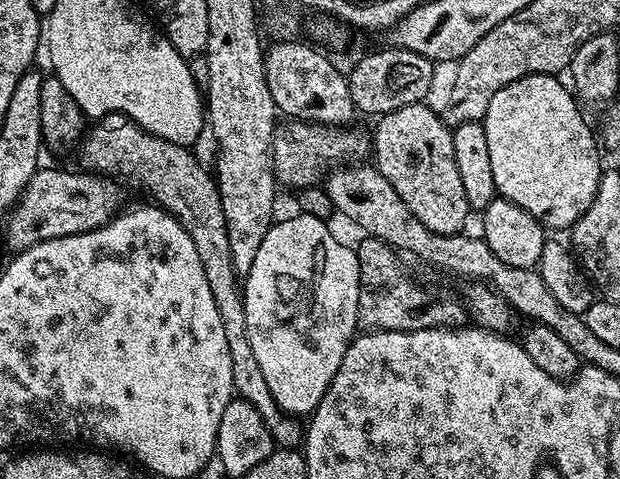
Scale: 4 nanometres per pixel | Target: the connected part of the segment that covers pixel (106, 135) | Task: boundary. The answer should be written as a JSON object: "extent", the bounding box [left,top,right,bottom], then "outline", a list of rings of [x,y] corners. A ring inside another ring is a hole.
{"extent":[80,114,303,448],"outline":[[[111,114],[104,120],[97,120],[86,129],[80,143],[81,162],[86,171],[106,176],[120,176],[122,179],[130,178],[133,182],[153,193],[152,201],[162,210],[169,211],[183,224],[187,236],[195,243],[195,249],[199,251],[199,260],[203,264],[203,273],[207,276],[207,284],[211,288],[211,296],[215,296],[215,308],[219,308],[219,320],[223,320],[223,332],[227,336],[227,352],[231,352],[231,380],[236,397],[247,400],[259,416],[263,416],[263,422],[271,432],[274,443],[281,448],[297,448],[303,442],[303,426],[292,414],[286,414],[279,408],[275,396],[271,394],[271,388],[267,388],[267,380],[263,380],[263,372],[259,368],[259,359],[251,349],[251,340],[247,336],[247,316],[245,315],[245,295],[243,282],[235,272],[235,264],[231,258],[231,244],[227,241],[227,220],[223,216],[223,204],[217,191],[217,183],[214,175],[209,174],[201,167],[201,162],[192,153],[188,146],[180,146],[171,140],[163,140],[158,134],[144,130],[130,122],[123,114]]]}

